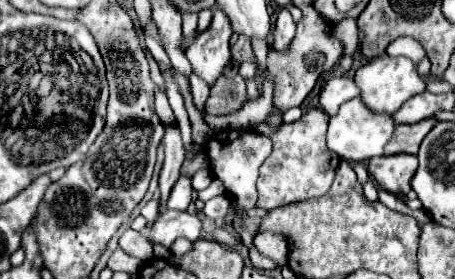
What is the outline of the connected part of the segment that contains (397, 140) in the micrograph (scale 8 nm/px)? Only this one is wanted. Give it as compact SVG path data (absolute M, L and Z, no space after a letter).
M429 117L415 125L397 125L391 141L385 147L385 155L395 155L395 153L417 155L419 143L425 139L425 135L431 131L431 127L435 127L435 123L437 123L437 119Z

